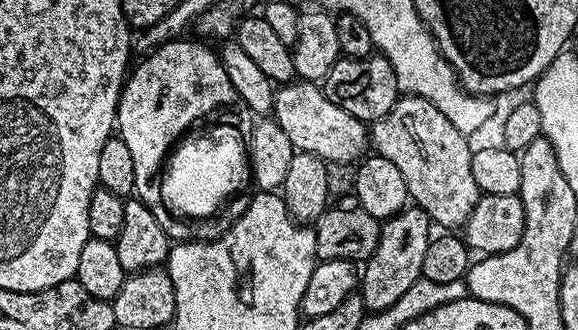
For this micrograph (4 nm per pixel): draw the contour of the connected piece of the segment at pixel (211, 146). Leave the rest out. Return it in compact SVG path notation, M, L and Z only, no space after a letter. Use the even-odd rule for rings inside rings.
M219 127L207 133L205 137L197 137L187 143L167 143L167 145L185 145L171 163L155 165L153 179L165 179L163 183L163 207L169 215L162 221L161 227L177 229L179 233L187 233L189 229L199 235L199 241L215 241L233 227L233 223L223 225L227 205L221 203L237 203L241 199L252 199L253 182L251 180L251 156L241 155L241 143L237 131L229 127ZM193 221L199 221L199 227L193 229Z

